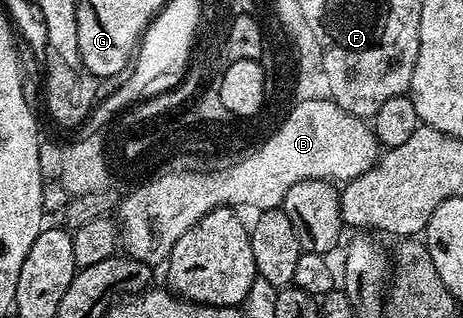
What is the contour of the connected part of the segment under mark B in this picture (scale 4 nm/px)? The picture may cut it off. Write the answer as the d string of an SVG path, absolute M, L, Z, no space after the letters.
M309 103L308 106L298 108L298 111L293 115L289 123L285 124L274 139L270 140L269 144L263 148L261 155L254 156L251 160L246 160L243 165L238 165L237 168L231 168L231 172L218 173L217 176L213 174L197 174L197 175L179 175L179 176L165 176L165 179L160 179L157 183L150 184L150 187L142 189L142 191L129 195L127 200L122 200L119 203L117 219L120 221L120 244L124 249L125 255L130 256L134 260L139 260L151 266L165 265L170 258L170 251L172 246L176 246L176 242L180 242L180 238L184 234L188 234L188 230L192 226L196 226L196 222L200 222L200 218L204 218L204 214L208 214L217 208L225 208L227 206L239 206L238 204L247 204L253 210L265 210L268 208L277 208L282 203L282 199L286 197L288 190L292 190L292 186L296 186L296 182L304 182L305 180L329 180L331 182L345 182L356 178L360 174L364 174L364 170L368 170L372 165L378 163L380 155L380 145L374 136L373 127L363 117L353 116L344 111L340 105L333 108L330 104L323 103Z

